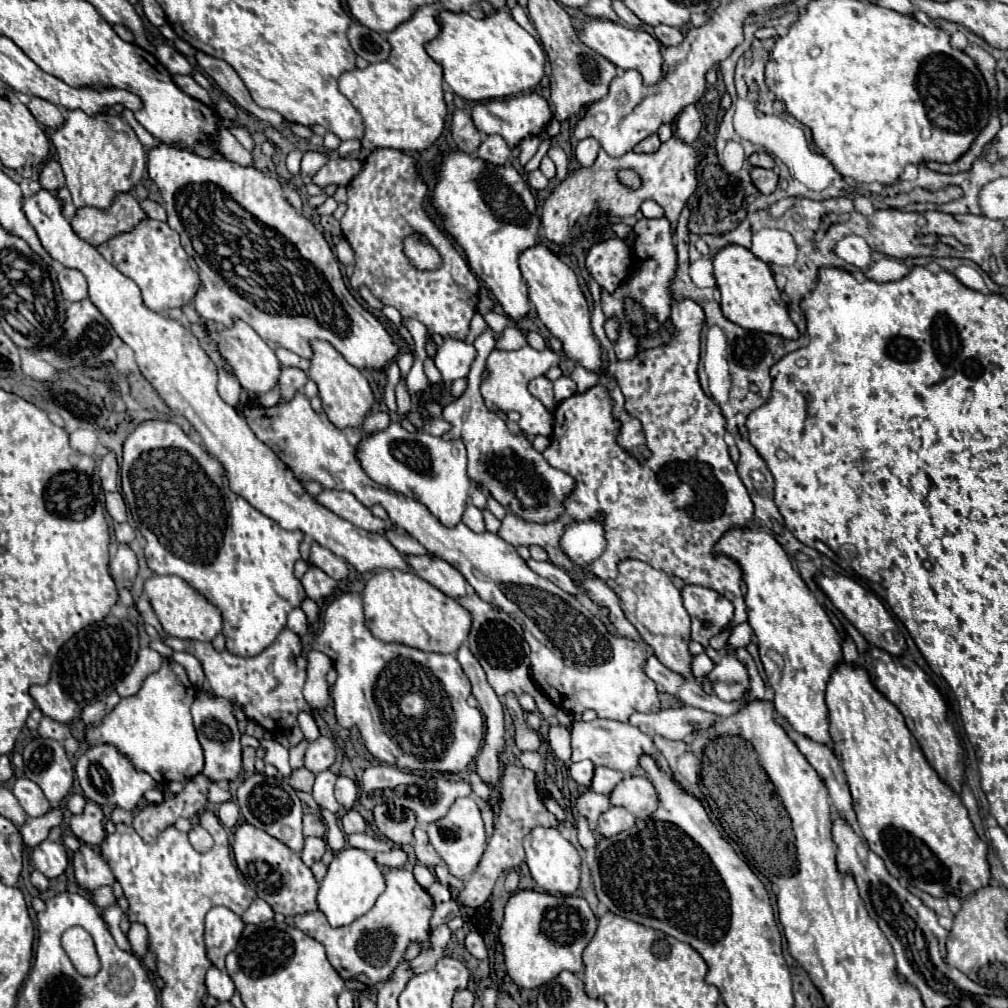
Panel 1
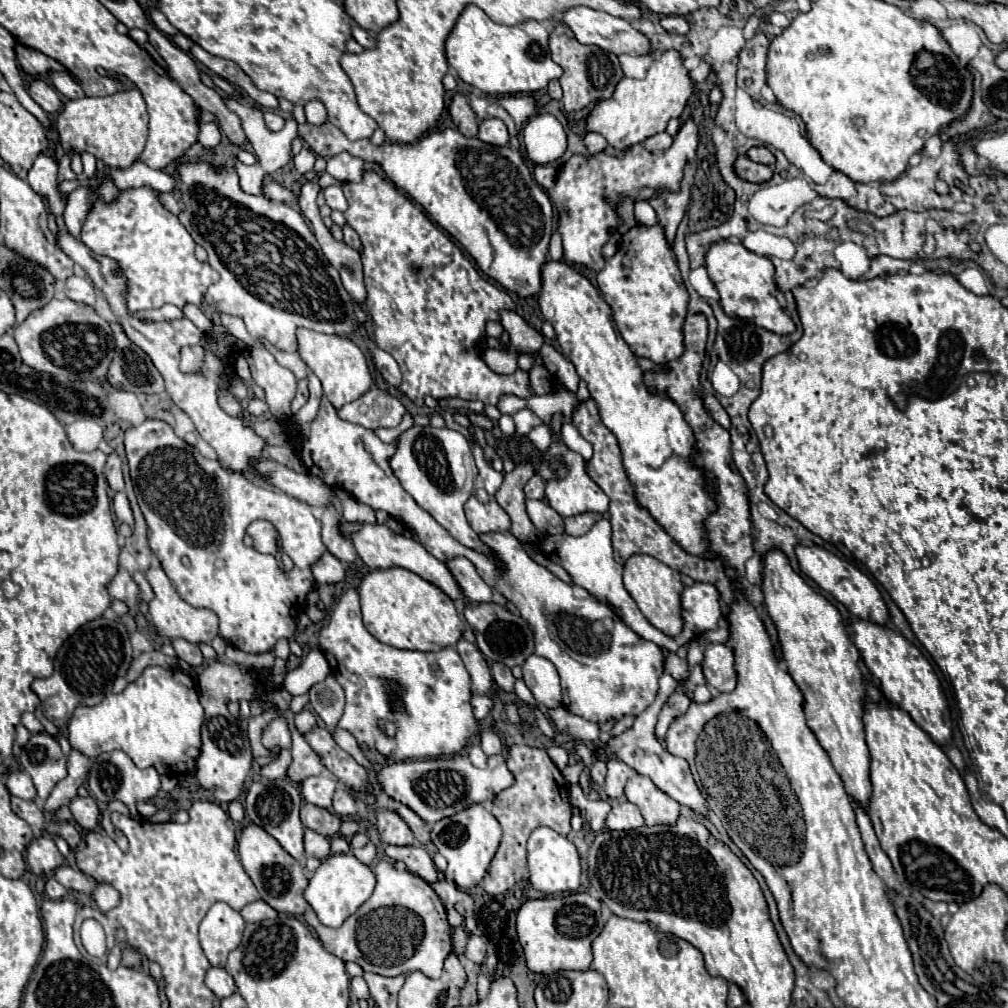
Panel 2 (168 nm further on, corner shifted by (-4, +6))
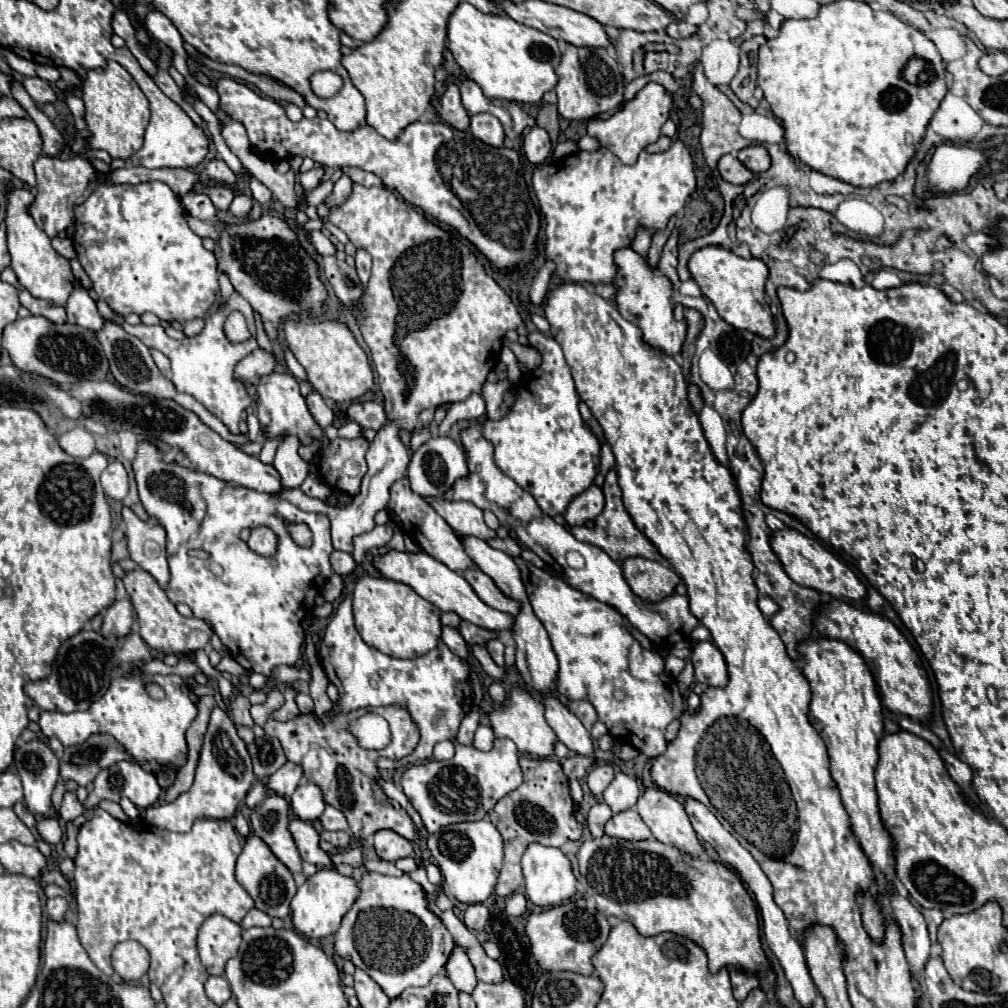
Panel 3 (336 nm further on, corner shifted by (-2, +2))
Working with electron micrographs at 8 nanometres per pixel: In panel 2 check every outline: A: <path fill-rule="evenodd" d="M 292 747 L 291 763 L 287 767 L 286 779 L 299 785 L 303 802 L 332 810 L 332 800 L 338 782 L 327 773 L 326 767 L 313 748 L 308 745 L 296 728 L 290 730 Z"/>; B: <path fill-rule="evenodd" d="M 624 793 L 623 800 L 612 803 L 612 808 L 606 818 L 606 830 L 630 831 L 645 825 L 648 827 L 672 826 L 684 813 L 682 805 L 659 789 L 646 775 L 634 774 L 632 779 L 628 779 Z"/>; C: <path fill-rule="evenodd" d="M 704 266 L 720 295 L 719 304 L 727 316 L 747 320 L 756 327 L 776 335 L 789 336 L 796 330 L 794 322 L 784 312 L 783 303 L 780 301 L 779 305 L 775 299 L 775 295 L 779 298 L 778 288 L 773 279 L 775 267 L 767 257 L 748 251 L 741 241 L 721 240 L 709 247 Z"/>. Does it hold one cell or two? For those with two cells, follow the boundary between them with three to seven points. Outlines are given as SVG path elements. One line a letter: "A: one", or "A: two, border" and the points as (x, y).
A: two, border (326, 773), (308, 776), (299, 785)
B: two, border (625, 799), (628, 799), (636, 806), (646, 824)
C: one

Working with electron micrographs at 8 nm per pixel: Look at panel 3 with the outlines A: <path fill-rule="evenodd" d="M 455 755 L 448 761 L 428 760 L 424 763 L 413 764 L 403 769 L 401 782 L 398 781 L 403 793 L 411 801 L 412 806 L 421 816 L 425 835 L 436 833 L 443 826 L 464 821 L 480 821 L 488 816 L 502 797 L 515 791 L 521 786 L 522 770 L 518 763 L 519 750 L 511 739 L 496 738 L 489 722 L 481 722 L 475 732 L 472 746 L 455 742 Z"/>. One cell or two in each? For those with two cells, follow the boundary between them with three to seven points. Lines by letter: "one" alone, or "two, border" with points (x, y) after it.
A: two, border (496, 738), (488, 751), (478, 750), (472, 746)

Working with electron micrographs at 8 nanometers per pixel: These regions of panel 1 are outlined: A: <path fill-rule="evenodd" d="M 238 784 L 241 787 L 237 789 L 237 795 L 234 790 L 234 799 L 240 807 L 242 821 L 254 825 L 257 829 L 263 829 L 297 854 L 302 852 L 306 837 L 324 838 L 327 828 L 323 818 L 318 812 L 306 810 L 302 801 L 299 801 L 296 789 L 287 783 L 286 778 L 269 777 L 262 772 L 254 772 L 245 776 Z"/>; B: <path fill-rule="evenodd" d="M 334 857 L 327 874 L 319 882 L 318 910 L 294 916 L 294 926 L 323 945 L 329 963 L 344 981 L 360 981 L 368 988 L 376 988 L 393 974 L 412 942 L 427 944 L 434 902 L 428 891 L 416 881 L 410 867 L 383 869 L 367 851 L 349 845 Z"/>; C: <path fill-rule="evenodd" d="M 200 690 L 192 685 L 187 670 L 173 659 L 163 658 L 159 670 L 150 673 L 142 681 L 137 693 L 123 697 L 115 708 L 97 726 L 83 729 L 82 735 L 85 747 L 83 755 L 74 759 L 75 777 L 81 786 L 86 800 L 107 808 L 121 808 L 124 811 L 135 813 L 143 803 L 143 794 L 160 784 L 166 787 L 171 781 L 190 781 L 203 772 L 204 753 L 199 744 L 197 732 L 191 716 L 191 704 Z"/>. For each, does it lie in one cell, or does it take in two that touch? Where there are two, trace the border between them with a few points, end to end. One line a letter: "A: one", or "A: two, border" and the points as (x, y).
A: two, border (305, 809), (301, 819), (302, 834), (305, 837)
B: two, border (383, 869), (385, 888), (382, 893), (369, 910), (350, 923), (333, 926), (318, 910)
C: two, border (87, 745), (94, 743), (112, 744), (136, 768), (145, 771), (157, 784)

